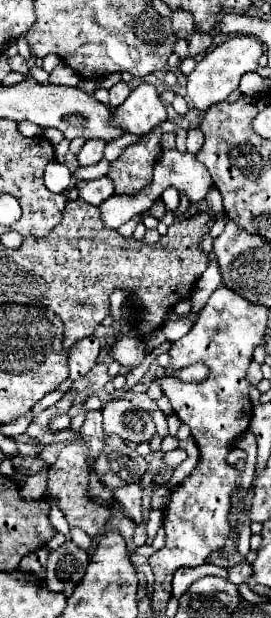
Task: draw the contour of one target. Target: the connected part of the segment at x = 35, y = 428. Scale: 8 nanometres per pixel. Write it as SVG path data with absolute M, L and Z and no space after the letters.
M61 399L57 405L53 405L53 407L41 411L41 413L29 423L27 433L29 433L33 439L37 439L39 443L45 443L45 445L49 445L49 443L59 443L59 441L69 441L69 439L73 439L73 437L80 436L76 431L61 431L61 433L55 433L55 435L51 435L51 433L47 431L49 419L55 417L55 415L67 413L71 405L73 405L73 401L69 403L67 399Z

